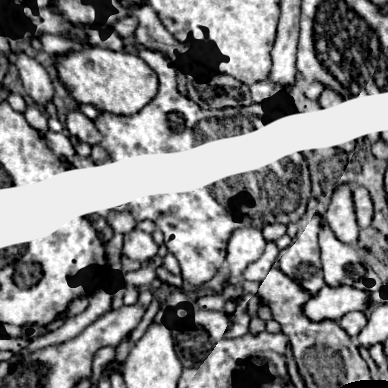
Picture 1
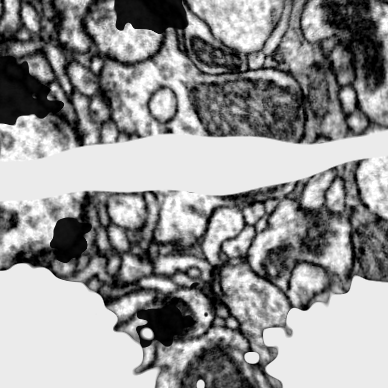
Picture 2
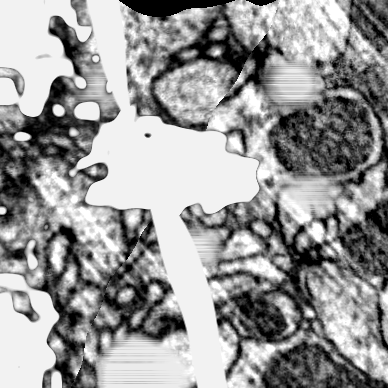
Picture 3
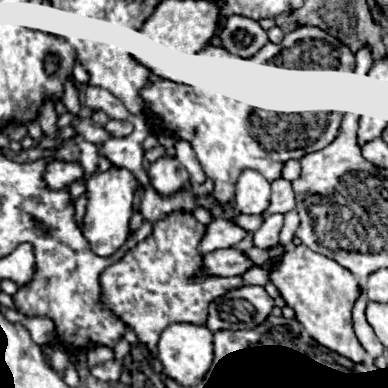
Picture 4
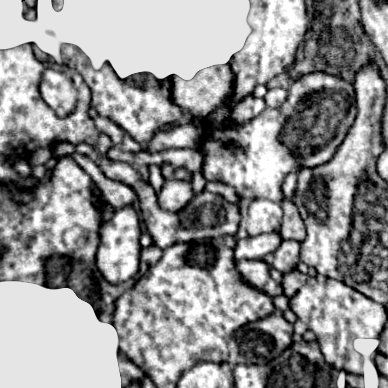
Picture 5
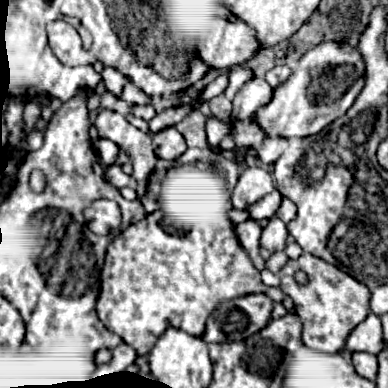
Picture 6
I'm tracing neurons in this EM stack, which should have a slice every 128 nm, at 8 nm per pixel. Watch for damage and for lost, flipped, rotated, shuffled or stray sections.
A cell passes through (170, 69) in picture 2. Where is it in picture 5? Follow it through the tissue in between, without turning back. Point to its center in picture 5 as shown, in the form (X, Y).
(254, 158)

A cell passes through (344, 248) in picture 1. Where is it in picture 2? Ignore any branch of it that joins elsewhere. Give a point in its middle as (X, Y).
(306, 280)

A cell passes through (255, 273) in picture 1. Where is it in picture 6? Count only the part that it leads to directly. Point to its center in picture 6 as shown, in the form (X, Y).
(274, 237)

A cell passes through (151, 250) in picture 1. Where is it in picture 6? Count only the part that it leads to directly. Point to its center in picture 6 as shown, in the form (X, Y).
(170, 144)

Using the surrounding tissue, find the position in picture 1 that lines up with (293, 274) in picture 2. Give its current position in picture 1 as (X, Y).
(333, 273)

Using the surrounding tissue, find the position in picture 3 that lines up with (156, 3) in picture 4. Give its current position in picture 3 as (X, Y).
(200, 57)

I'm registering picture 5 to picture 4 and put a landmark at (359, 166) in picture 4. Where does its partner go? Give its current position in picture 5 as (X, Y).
(369, 187)

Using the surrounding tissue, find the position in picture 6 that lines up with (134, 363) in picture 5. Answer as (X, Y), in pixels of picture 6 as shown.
(106, 318)

